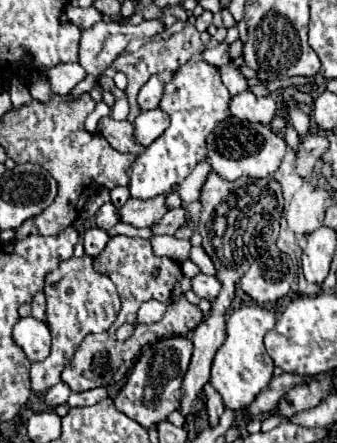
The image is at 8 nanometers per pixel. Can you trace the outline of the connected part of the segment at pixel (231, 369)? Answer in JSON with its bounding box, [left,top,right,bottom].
[210,306,276,410]

